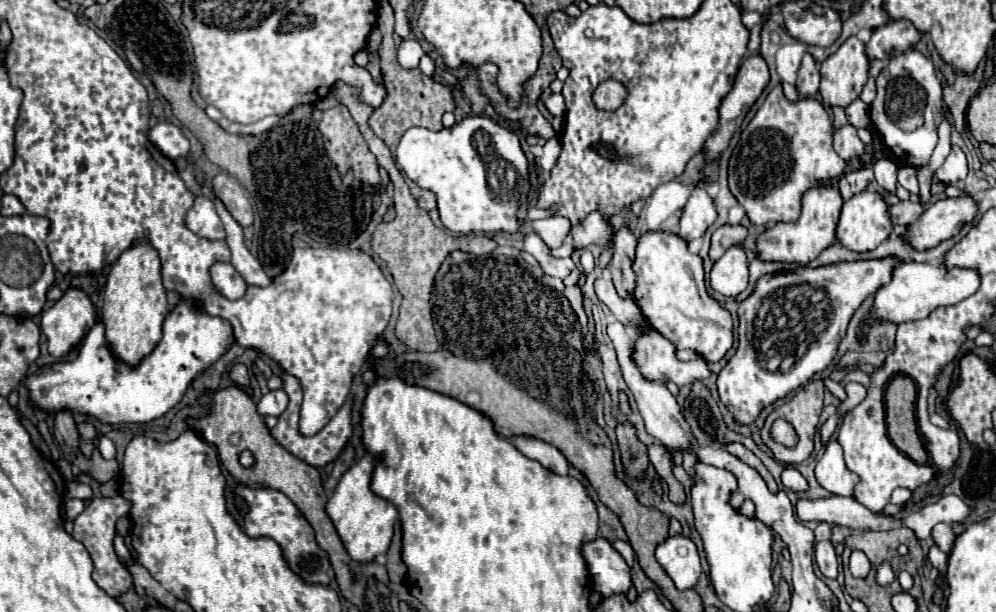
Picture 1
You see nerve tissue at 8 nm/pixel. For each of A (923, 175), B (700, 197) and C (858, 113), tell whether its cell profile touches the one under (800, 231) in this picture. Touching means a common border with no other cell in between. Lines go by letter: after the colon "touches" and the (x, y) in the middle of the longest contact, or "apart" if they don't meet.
A: apart
B: apart
C: apart

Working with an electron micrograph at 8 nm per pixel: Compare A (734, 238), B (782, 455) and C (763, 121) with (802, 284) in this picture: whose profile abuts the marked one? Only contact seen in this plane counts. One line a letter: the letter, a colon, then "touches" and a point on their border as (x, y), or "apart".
A: apart
B: touches (805, 384)
C: apart

